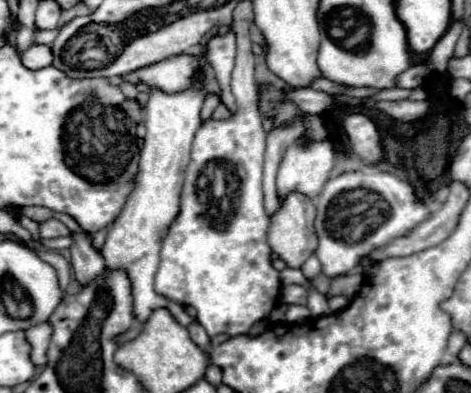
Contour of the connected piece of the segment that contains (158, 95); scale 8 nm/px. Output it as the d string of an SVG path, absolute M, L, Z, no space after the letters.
M158 89L150 91L150 101L146 103L146 137L144 149L140 153L140 173L136 175L136 189L130 193L122 213L112 223L106 243L102 247L102 257L108 269L126 269L130 273L130 281L134 281L134 315L140 323L146 323L146 317L154 313L154 309L168 309L170 315L184 327L188 327L194 319L182 309L182 305L162 297L154 291L154 273L160 261L162 237L166 237L166 229L178 215L180 191L186 173L186 165L190 163L190 149L194 133L200 123L200 107L204 103L202 89L188 89L184 93L166 95Z

